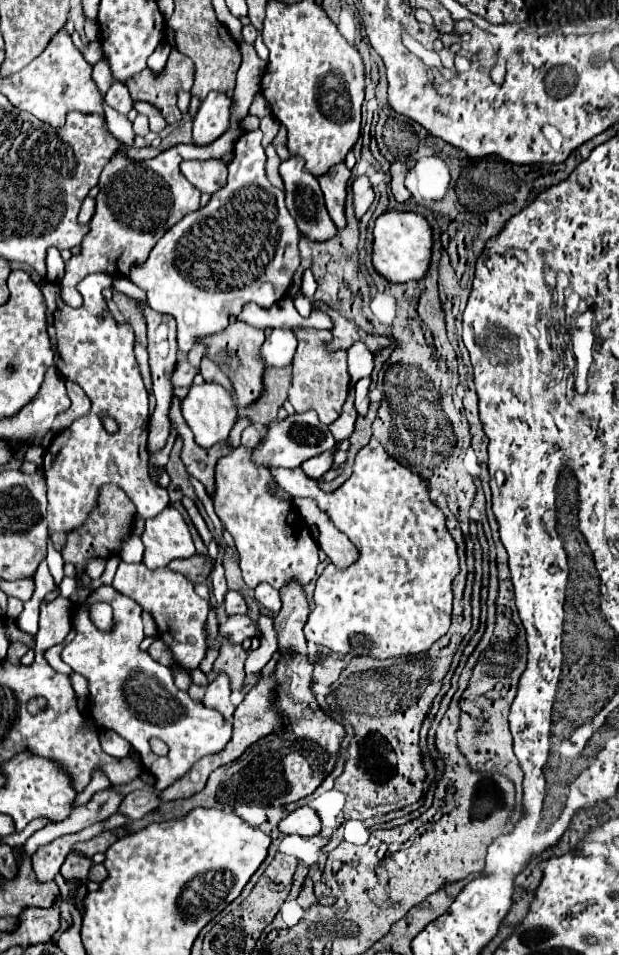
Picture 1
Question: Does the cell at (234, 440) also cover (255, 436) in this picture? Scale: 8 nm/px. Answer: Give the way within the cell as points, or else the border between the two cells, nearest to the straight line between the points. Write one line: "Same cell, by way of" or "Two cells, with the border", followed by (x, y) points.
Two cells, with the border (241, 446), (241, 435), (243, 434), (243, 429), (252, 425)

